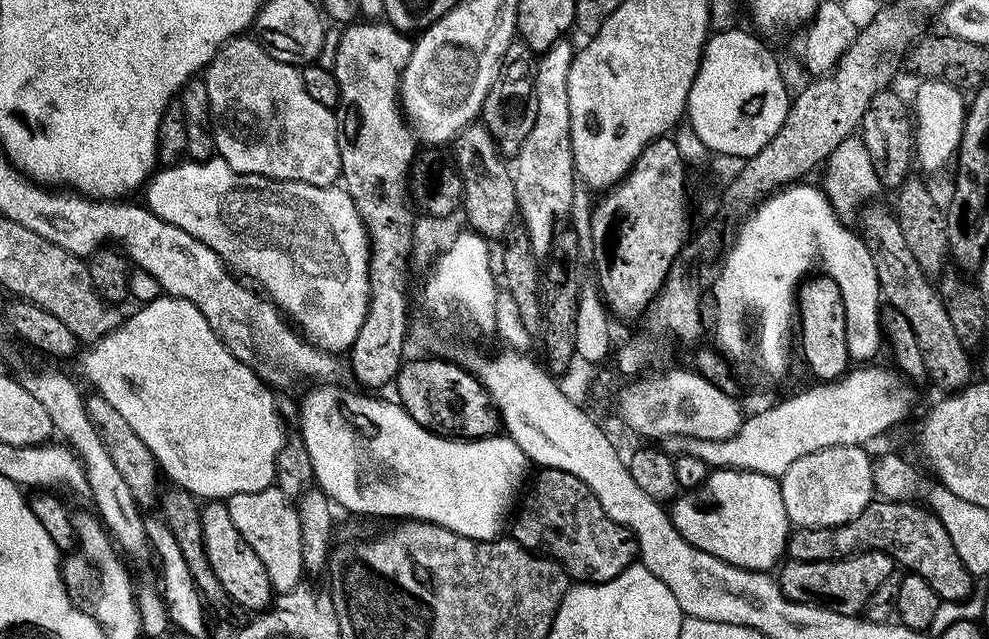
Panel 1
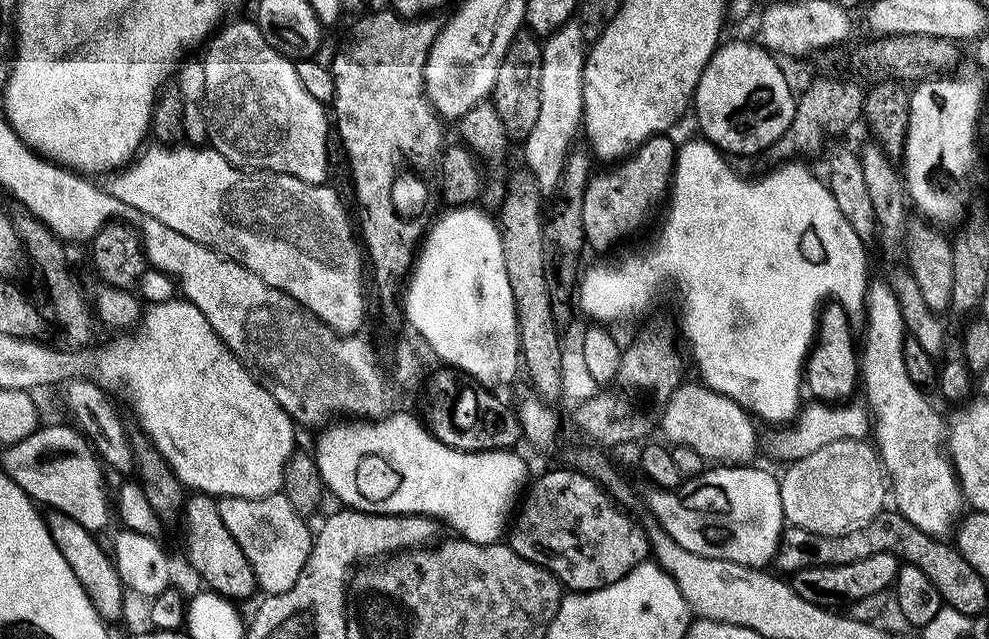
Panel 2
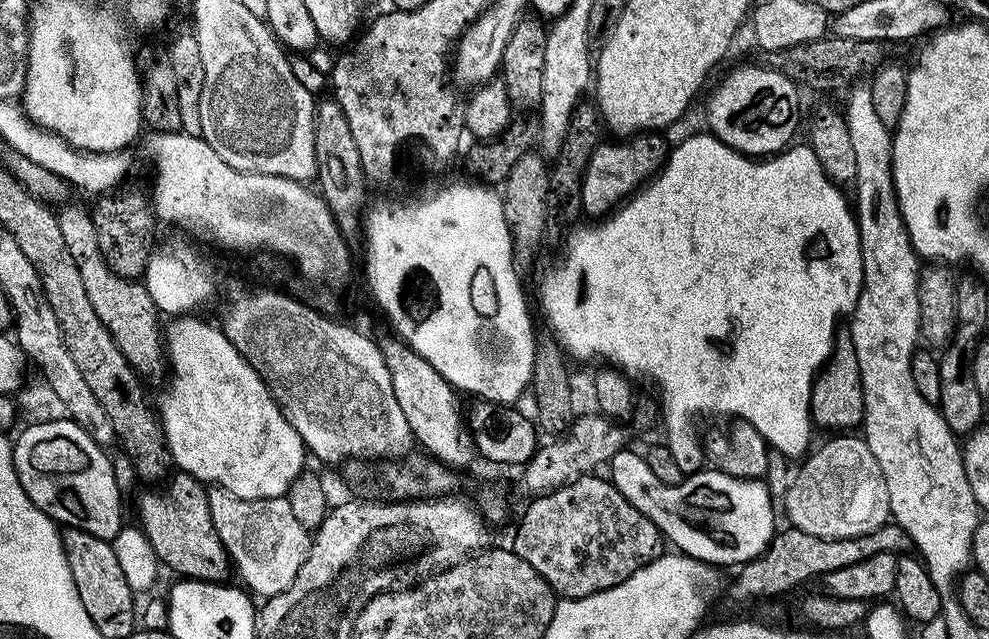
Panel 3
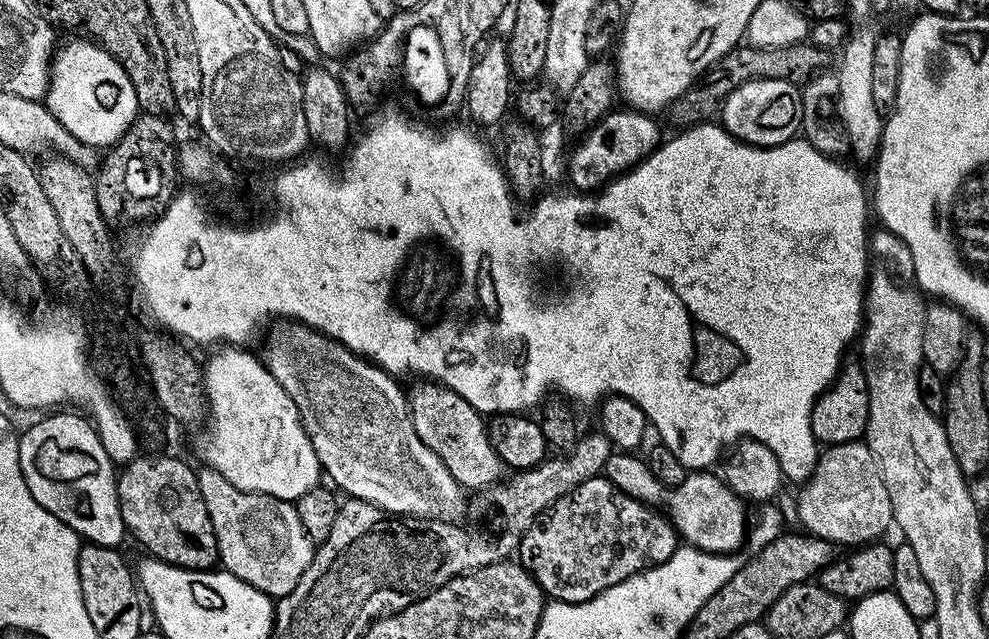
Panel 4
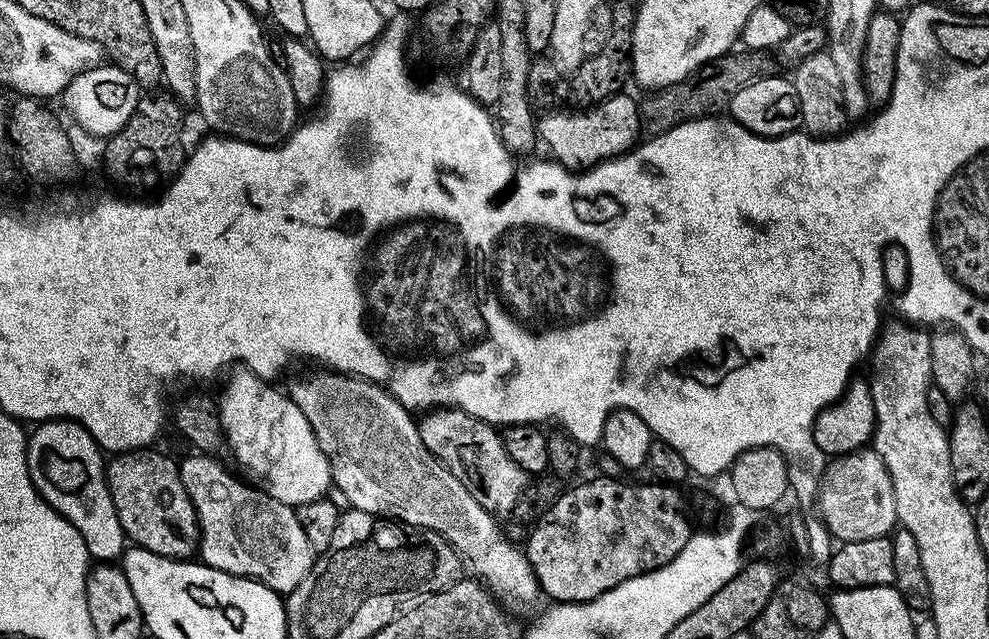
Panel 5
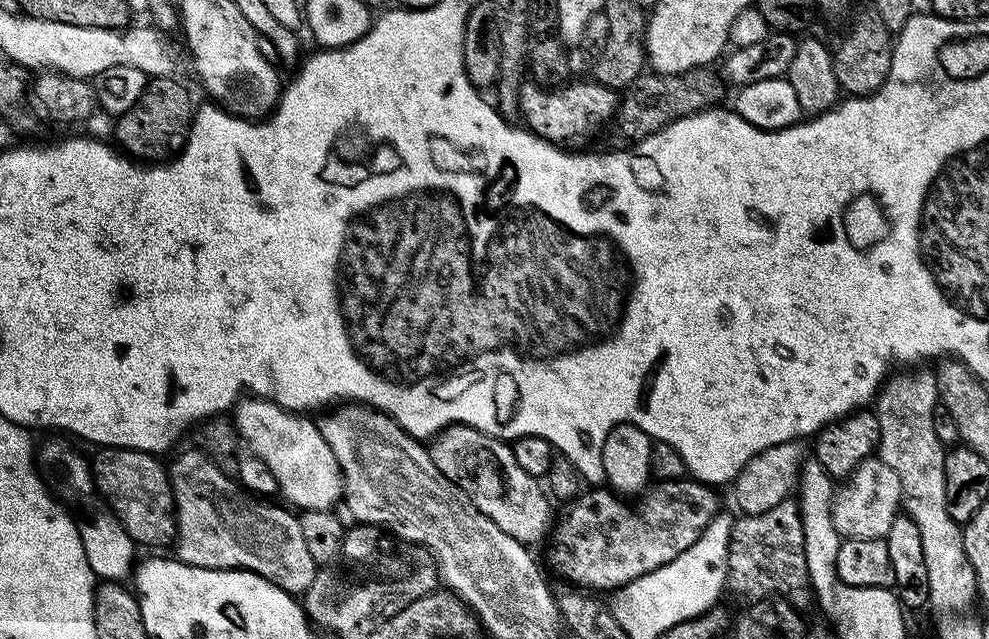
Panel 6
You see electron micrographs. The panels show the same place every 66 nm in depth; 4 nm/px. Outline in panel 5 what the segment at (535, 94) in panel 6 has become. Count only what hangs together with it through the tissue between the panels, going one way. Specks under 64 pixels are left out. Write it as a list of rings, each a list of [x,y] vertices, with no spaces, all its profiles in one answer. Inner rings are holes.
[[[617,94],[606,98],[601,104],[591,105],[587,110],[576,110],[580,112],[564,111],[568,110],[545,111],[541,115],[544,117],[536,120],[536,134],[542,144],[552,151],[551,159],[569,172],[583,172],[606,160],[623,156],[633,151],[641,139],[640,107],[628,94]]]

